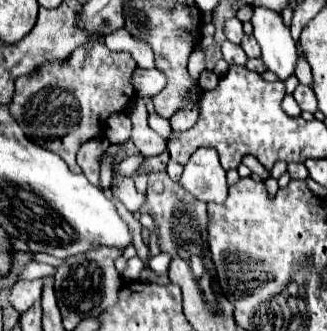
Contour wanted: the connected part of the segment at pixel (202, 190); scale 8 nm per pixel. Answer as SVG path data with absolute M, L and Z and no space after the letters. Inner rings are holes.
M198 149L184 165L180 185L198 201L222 203L228 195L228 185L216 149Z

